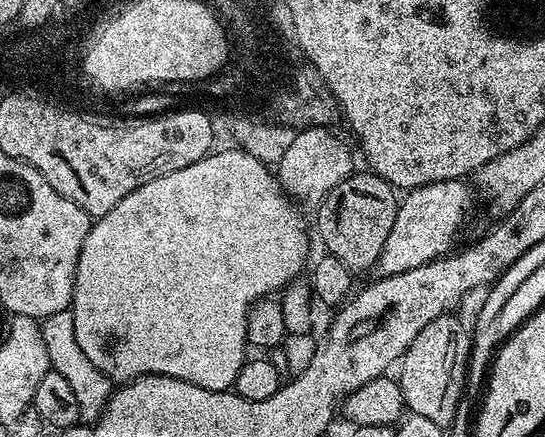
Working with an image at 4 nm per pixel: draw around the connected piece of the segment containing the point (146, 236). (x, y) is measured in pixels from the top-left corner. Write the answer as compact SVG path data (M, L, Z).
M214 150L204 159L195 161L195 165L187 165L187 169L175 169L175 173L167 173L167 177L155 177L155 181L139 185L139 189L127 193L115 209L100 216L90 226L87 241L83 241L81 246L71 304L75 317L75 341L79 341L79 349L83 349L90 361L114 381L132 381L141 375L166 375L191 381L191 385L199 385L203 389L230 390L247 358L249 311L261 299L280 292L294 282L309 259L309 231L305 228L304 217L297 210L298 204L282 191L276 174L258 157L243 150Z

